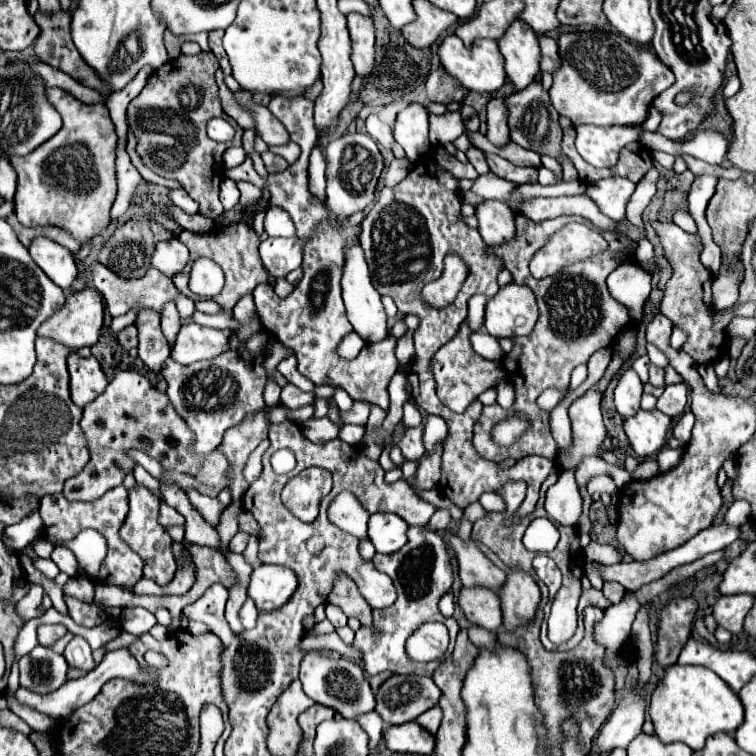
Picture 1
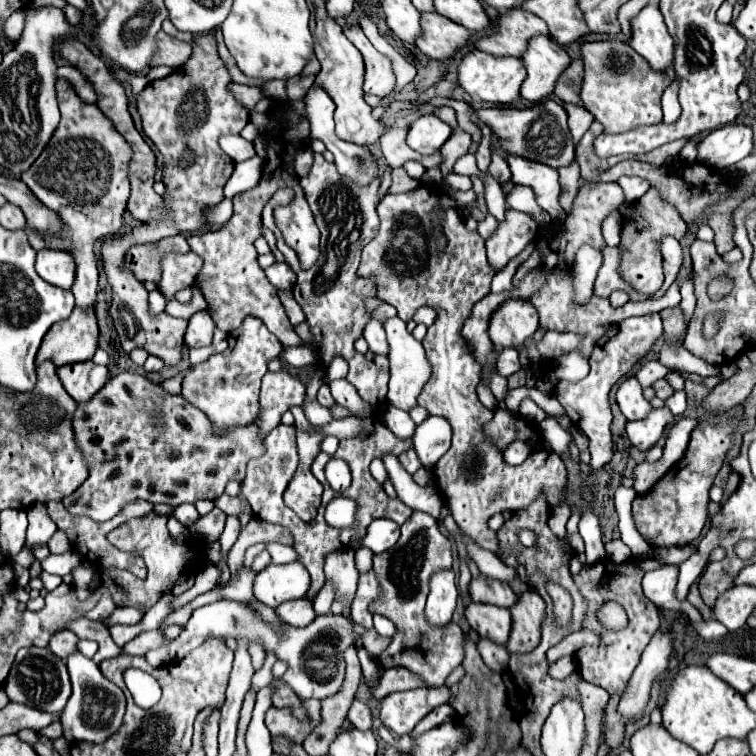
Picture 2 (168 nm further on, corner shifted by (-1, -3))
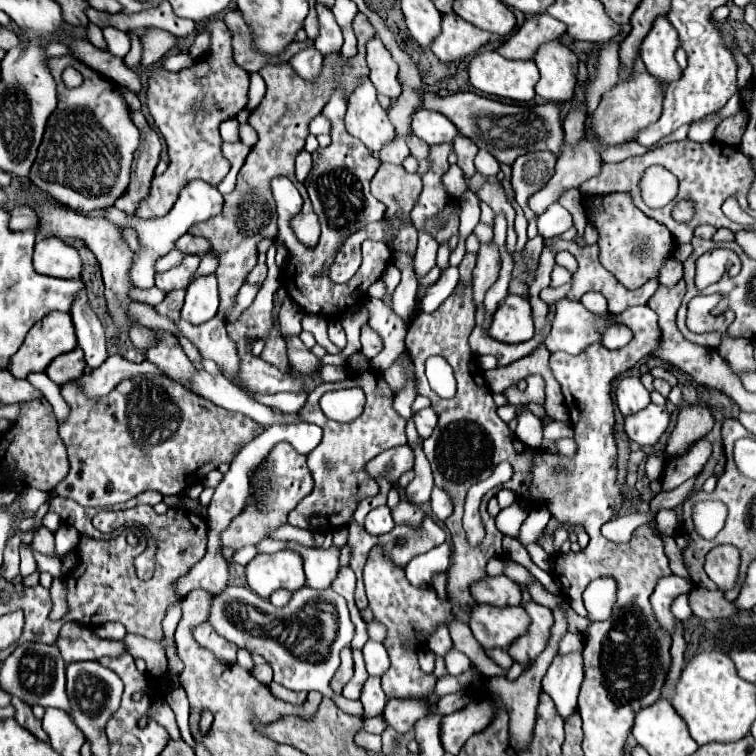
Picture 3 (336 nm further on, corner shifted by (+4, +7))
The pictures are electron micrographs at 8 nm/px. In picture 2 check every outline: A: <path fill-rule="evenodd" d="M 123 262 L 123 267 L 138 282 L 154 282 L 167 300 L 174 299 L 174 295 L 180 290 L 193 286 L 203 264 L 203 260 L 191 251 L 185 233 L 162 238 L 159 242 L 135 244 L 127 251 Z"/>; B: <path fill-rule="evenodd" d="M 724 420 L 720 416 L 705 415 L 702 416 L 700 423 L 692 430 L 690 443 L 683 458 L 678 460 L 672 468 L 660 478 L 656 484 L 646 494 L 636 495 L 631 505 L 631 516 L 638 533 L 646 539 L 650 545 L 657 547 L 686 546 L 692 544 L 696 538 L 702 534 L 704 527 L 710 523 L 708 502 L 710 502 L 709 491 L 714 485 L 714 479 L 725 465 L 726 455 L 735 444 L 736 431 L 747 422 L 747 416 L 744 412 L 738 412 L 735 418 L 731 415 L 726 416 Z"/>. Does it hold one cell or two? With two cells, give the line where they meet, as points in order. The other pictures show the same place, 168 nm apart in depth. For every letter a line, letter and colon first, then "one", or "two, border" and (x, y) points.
A: two, border (190, 251), (177, 252), (169, 250), (162, 255), (159, 260), (161, 274), (158, 287)
B: one

